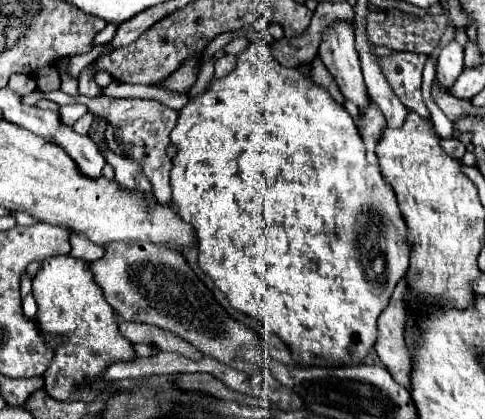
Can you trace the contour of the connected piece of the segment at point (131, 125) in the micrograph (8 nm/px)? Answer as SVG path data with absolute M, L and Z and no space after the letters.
M60 89L51 92L42 92L35 90L29 95L23 98L23 103L29 105L36 105L41 99L51 100L59 106L68 105L70 103L85 104L91 112L95 114L101 114L107 118L109 124L117 126L117 138L121 138L121 148L129 154L131 160L135 160L145 176L151 180L153 184L153 192L155 192L155 198L159 200L159 204L167 204L171 200L171 160L167 156L167 146L169 146L169 135L172 129L176 125L178 118L178 111L157 102L153 99L143 98L107 98L107 96L95 96L95 98L87 98L87 96L77 95L70 96Z

